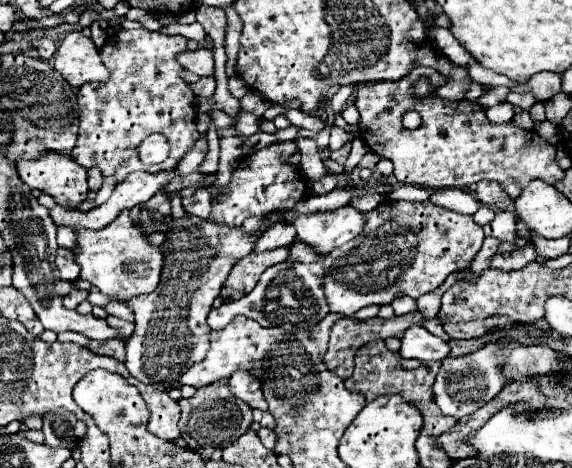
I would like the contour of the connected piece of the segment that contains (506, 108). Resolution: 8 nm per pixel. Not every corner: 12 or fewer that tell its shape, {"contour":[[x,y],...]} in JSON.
{"contour":[[510,103],[486,109],[492,123],[508,123],[514,117]]}

